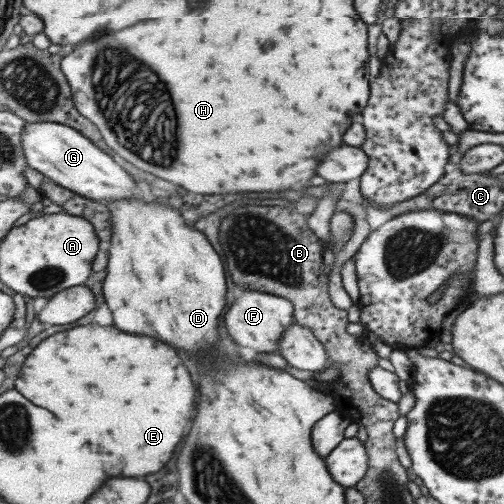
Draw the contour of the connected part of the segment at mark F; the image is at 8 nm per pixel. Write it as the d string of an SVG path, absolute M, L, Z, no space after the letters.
M242 288L232 306L224 312L222 324L240 346L254 348L258 353L276 354L284 332L295 322L293 312L293 304L286 298Z

